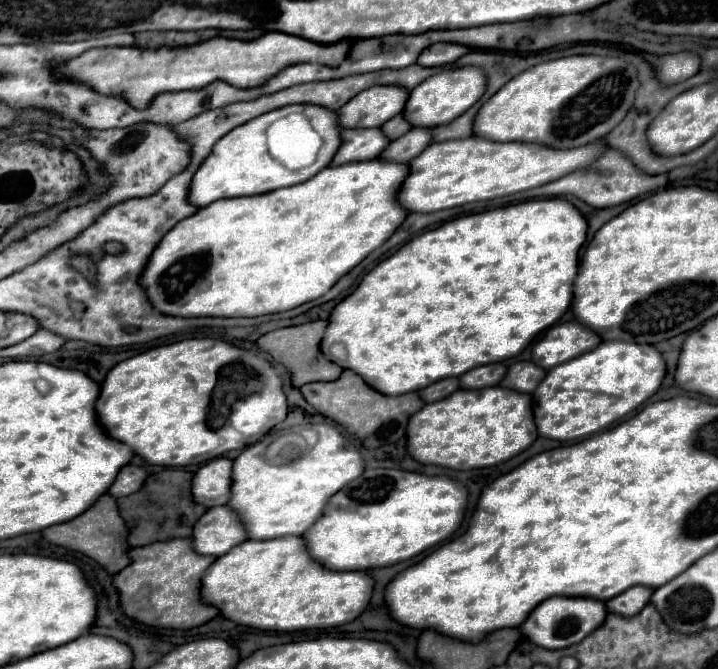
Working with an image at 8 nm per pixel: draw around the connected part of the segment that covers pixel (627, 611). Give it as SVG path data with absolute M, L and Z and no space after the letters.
M633 586L633 588L625 590L623 594L607 600L605 602L607 612L619 614L619 616L635 616L645 608L645 604L651 598L651 592L653 590L649 590L645 586Z

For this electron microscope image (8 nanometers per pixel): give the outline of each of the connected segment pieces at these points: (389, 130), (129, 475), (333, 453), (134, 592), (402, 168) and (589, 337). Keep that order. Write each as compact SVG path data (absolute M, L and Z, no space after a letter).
M399 114L399 116L395 116L395 118L391 118L387 124L383 124L383 134L389 138L389 140L397 140L399 136L403 136L403 134L407 134L407 130L409 130L411 126L405 122L405 118Z
M125 466L117 474L117 478L111 484L111 488L107 490L107 494L115 496L115 498L129 496L131 492L135 492L139 488L139 484L143 484L145 478L147 478L147 472L143 468L139 468L139 466Z
M315 424L313 428L319 434L315 448L291 464L277 466L263 458L265 448L277 434L247 446L233 460L231 498L227 506L237 512L249 540L301 536L319 518L329 496L355 480L355 476L363 474L361 454L337 432L337 428L329 424Z
M191 538L131 548L129 560L131 564L113 576L113 586L119 592L119 604L127 618L157 628L189 630L209 622L219 614L213 606L203 604L199 598L201 576L215 558L199 556L193 550Z
M375 158L339 168L329 166L307 182L267 194L217 200L187 220L181 220L163 236L143 268L139 284L145 296L149 296L153 310L167 316L255 318L293 310L323 296L341 276L379 248L405 220L403 208L393 200L403 176L407 176L407 164Z
M579 322L555 324L535 342L531 360L543 370L549 370L575 356L581 356L583 352L589 352L599 342L599 336L583 328Z

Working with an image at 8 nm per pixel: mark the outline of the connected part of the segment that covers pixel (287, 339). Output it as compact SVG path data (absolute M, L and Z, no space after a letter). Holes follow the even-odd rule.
M319 320L319 322L309 322L309 324L301 324L301 326L291 326L291 328L281 328L281 330L273 330L265 336L261 336L255 346L259 350L265 350L273 356L275 362L279 362L283 368L289 370L291 374L291 382L295 388L301 388L303 384L309 382L319 382L319 380L337 380L343 372L341 366L329 362L321 352L319 352L319 342L323 336L327 322ZM321 356L321 360L319 360Z

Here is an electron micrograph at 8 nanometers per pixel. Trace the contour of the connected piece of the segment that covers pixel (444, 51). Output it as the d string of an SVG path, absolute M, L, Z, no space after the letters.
M433 44L431 48L425 48L419 56L419 64L433 68L433 66L445 66L445 64L453 64L457 62L461 56L465 56L467 52L471 52L467 46L461 44Z

